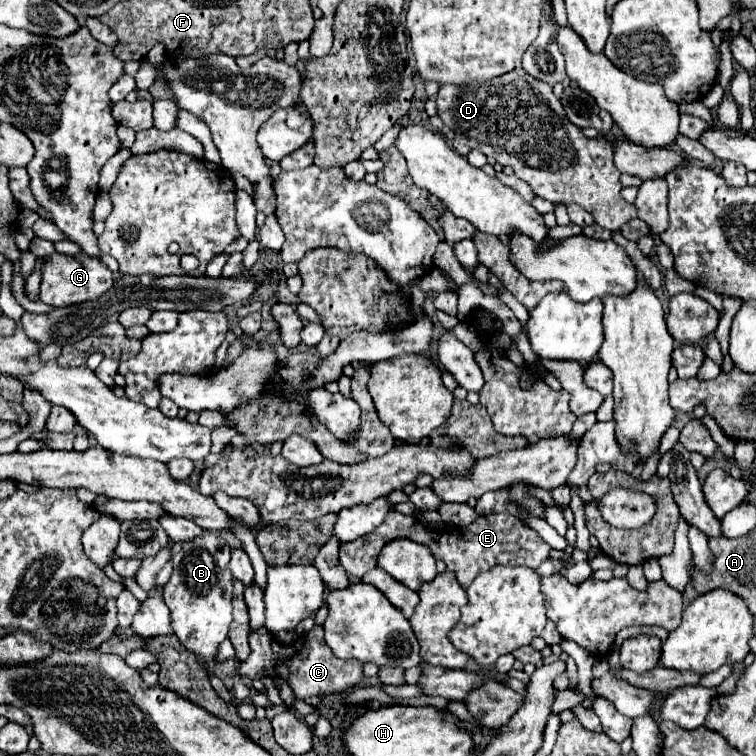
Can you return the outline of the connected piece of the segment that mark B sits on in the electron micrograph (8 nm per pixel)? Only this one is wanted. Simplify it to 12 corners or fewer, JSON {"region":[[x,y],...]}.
{"region":[[172,544],[164,586],[182,648],[214,660],[232,622],[230,546]]}

